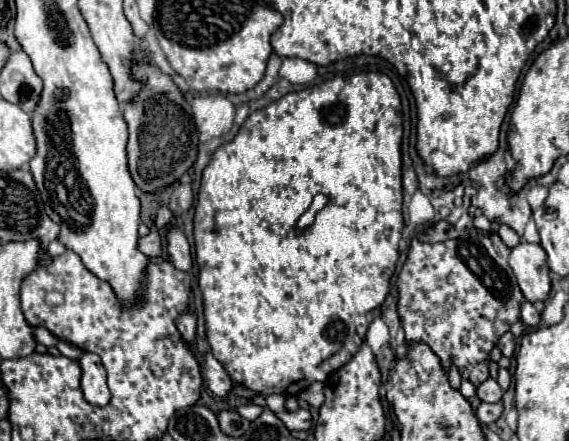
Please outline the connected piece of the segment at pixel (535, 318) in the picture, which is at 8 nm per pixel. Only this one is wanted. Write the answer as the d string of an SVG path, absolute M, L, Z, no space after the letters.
M525 301L521 305L521 321L527 325L527 327L537 327L539 325L539 313L537 309L533 307L533 303Z

